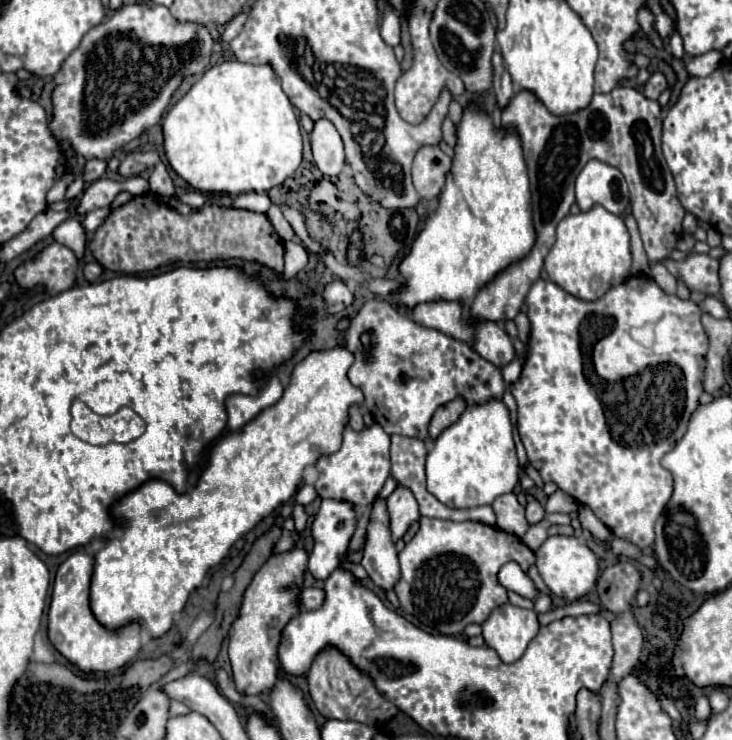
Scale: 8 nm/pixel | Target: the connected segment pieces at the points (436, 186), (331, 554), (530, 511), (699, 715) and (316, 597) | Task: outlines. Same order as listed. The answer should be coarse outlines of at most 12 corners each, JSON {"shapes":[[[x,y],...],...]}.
{"shapes":[[[421,146],[413,184],[423,200],[437,198],[451,158]],[[321,500],[309,572],[327,580],[357,526],[355,510]],[[537,500],[529,502],[527,522],[537,524],[545,516],[545,510]],[[708,697],[693,703],[697,720],[707,720],[712,713]],[[303,588],[299,608],[315,610],[323,604],[321,588]]]}

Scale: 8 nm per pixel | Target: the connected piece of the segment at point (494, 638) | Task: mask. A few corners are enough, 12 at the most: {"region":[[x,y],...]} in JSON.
{"region":[[513,604],[481,626],[485,644],[507,664],[539,632],[537,614]]}

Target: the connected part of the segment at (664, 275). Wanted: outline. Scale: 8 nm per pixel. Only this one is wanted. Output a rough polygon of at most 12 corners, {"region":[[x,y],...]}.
{"region":[[663,262],[651,266],[651,278],[667,292],[675,294],[677,280]]}

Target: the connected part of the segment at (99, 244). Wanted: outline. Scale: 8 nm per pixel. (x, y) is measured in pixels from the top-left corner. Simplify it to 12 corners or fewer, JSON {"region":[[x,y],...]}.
{"region":[[151,192],[119,206],[89,244],[119,274],[251,258],[283,272],[265,214],[179,214]]}

